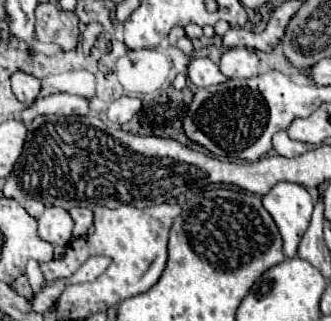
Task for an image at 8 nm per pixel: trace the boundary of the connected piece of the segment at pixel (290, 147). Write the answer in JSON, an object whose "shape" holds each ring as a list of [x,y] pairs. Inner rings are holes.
{"shape":[[[278,131],[272,141],[274,141],[274,151],[276,151],[278,155],[282,155],[282,157],[296,157],[296,155],[308,151],[308,145],[306,145],[306,143],[288,139],[286,131]]]}

